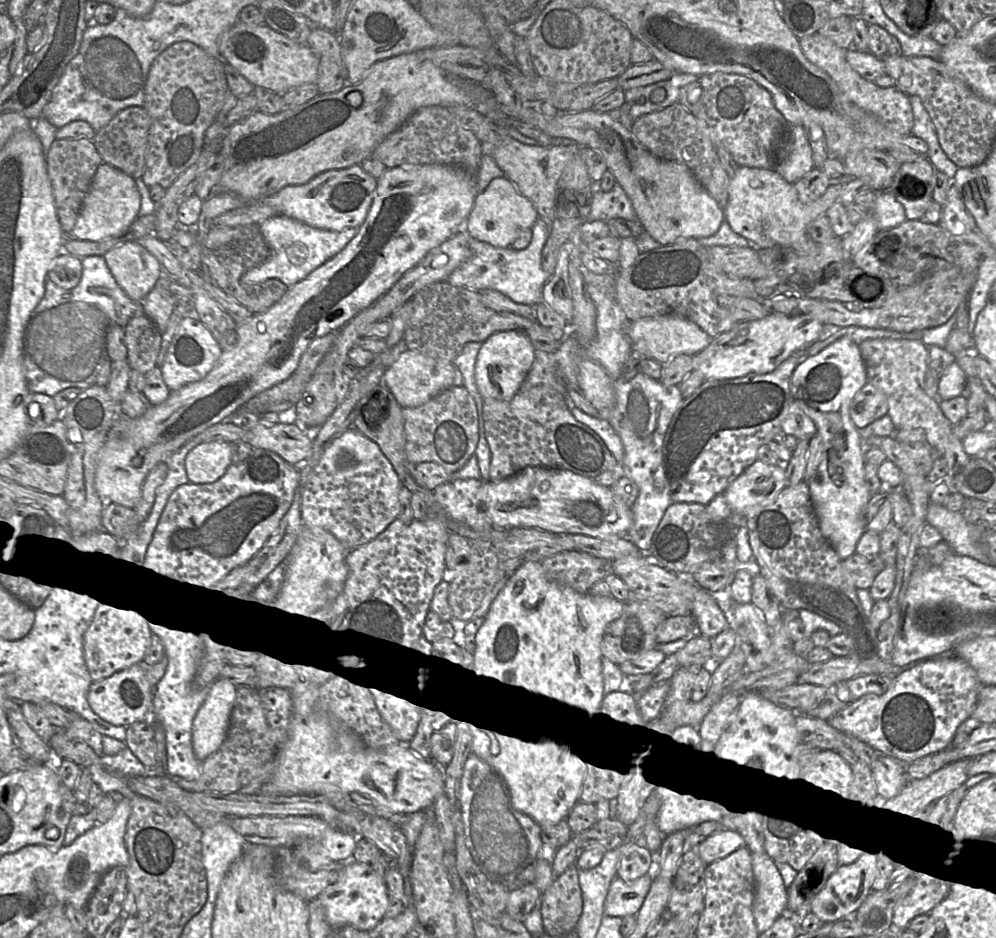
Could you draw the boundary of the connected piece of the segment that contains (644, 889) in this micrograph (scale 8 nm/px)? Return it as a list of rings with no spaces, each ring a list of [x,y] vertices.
[[[647,873],[633,881],[625,882],[616,876],[609,888],[604,903],[604,914],[623,918],[636,916],[650,889],[653,873]]]

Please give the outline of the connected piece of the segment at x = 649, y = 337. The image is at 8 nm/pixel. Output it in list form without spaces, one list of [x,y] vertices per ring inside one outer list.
[[[676,315],[646,317],[629,322],[627,336],[633,347],[637,347],[647,358],[663,365],[677,355],[695,355],[703,351],[713,339],[694,322]]]

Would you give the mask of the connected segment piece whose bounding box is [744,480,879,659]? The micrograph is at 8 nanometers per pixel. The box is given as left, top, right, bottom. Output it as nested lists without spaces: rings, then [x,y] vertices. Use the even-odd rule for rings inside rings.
[[[802,480],[796,485],[783,488],[770,504],[748,508],[744,519],[753,553],[752,561],[756,563],[757,572],[766,580],[769,591],[779,602],[782,611],[808,610],[813,612],[837,624],[843,629],[843,633],[846,632],[852,639],[853,653],[850,656],[860,659],[879,657],[878,629],[871,624],[857,595],[857,590],[871,587],[877,572],[871,561],[859,554],[853,554],[846,559],[838,556],[821,533],[807,482]]]

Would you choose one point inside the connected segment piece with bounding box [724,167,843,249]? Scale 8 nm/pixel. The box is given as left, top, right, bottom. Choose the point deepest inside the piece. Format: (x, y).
(764, 208)

